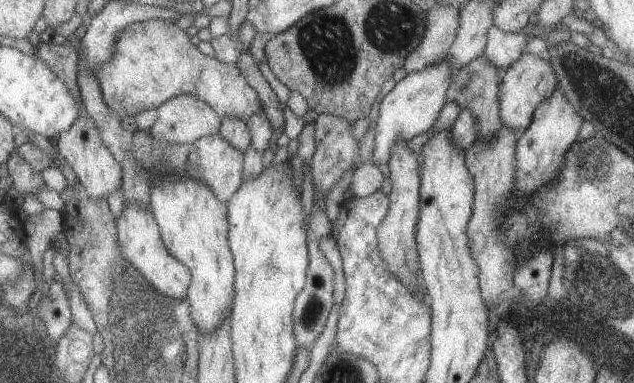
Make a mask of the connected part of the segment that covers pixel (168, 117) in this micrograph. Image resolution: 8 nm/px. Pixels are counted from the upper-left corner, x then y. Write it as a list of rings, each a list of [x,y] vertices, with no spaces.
[[[183,94],[168,99],[157,111],[157,120],[151,127],[151,135],[169,144],[194,144],[202,137],[219,134],[222,117],[208,101],[195,94]]]

